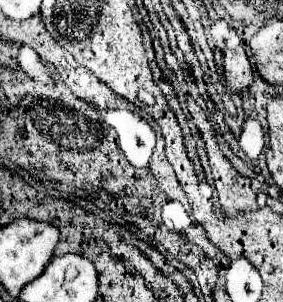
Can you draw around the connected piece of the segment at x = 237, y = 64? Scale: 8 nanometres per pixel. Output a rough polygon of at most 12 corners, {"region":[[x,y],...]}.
{"region":[[235,29],[225,43],[225,79],[233,91],[253,81],[245,45]]}

